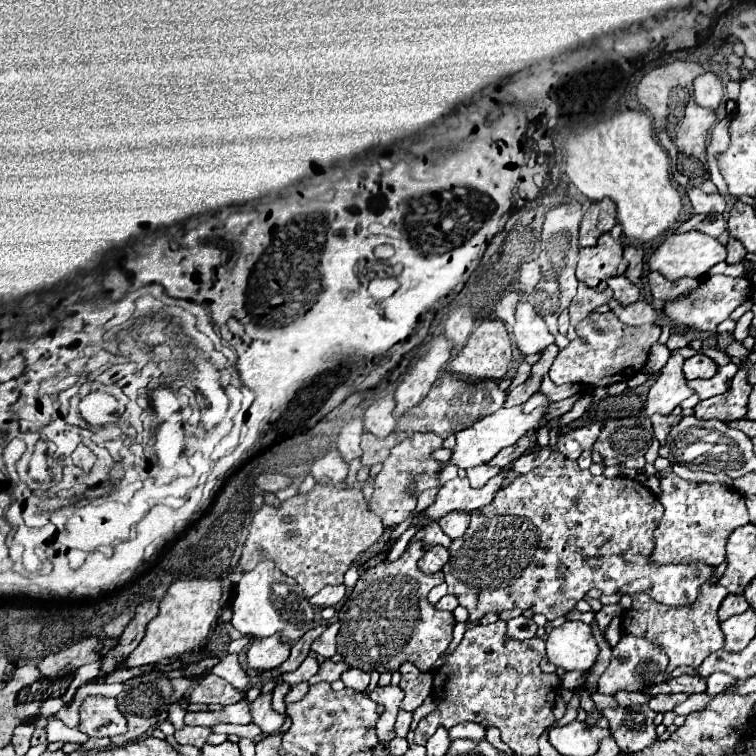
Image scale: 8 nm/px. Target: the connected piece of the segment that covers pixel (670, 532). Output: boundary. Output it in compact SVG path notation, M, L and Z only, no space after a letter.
M665 468L659 474L659 500L665 508L665 514L655 530L653 560L659 564L703 560L711 566L719 566L725 560L725 544L729 534L735 528L751 522L745 506L745 496L721 482L687 482L679 478L671 468Z

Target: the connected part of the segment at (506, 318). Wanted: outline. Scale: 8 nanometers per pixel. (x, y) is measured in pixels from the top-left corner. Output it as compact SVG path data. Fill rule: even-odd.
M511 292L507 296L503 296L497 304L495 304L495 316L507 326L511 328L511 308L515 312L515 304L519 302L519 294L517 292Z

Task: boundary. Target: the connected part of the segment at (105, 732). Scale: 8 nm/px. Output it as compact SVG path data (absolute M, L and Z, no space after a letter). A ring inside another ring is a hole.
M89 696L79 706L79 730L87 736L117 736L127 732L127 724L123 714L117 708L115 698L105 696Z

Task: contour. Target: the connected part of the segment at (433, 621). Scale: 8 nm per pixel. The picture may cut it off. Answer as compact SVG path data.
M411 540L395 562L381 562L361 572L351 596L339 610L341 630L337 636L337 652L345 656L351 668L395 672L403 662L413 662L419 670L429 672L451 644L453 614L441 612L427 602L429 590L443 582L443 574L423 574L417 566L423 554L425 546Z

